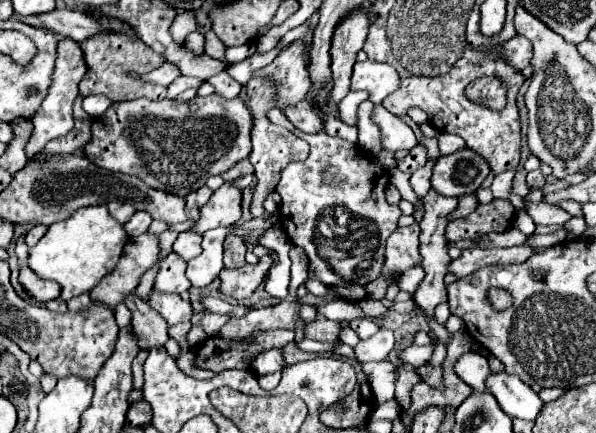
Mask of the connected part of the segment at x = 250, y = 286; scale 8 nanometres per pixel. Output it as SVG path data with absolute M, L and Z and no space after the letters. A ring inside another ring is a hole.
M272 255L260 257L256 265L244 265L238 269L222 269L220 279L220 291L235 300L242 300L251 297L254 291L263 282L266 271L272 265Z

